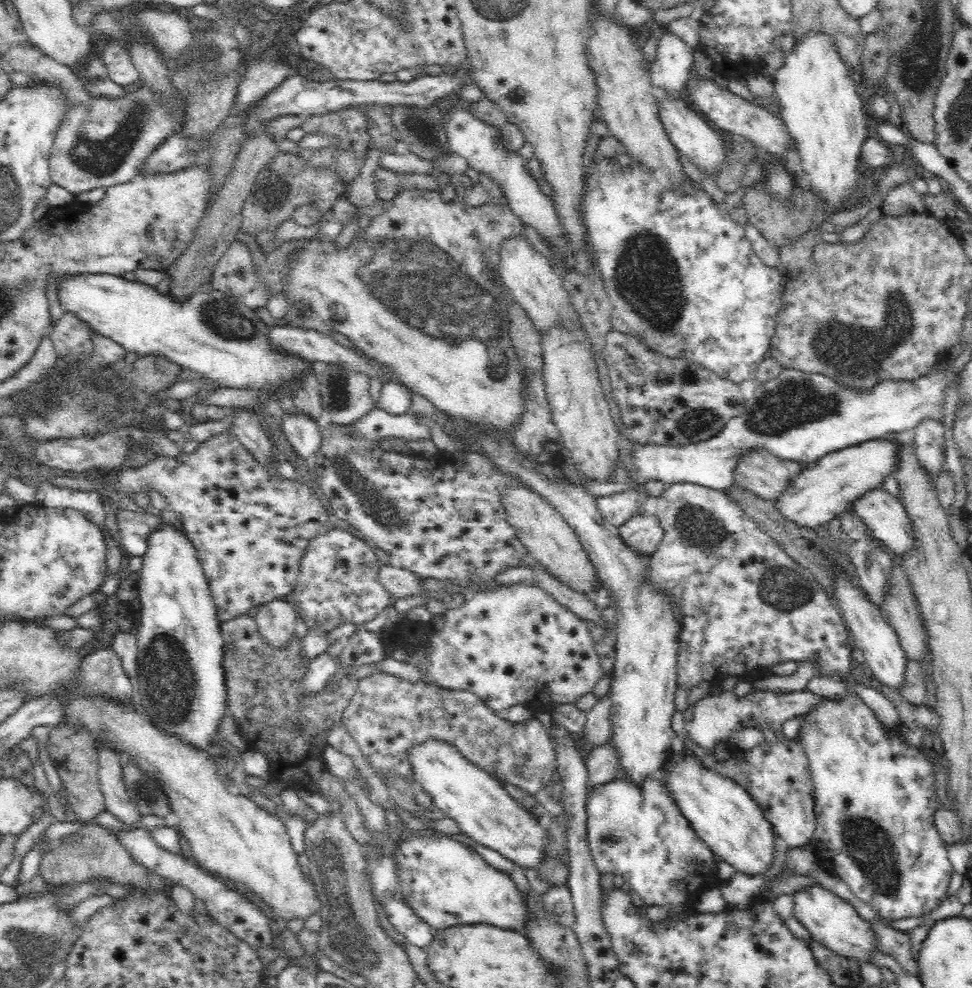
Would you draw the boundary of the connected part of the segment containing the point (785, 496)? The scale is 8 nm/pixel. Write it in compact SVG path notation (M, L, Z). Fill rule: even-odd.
M872 439L842 450L824 454L816 466L804 468L788 480L775 496L773 509L784 523L798 528L821 528L836 513L851 508L854 497L871 486L880 485L894 470L893 444L883 439Z

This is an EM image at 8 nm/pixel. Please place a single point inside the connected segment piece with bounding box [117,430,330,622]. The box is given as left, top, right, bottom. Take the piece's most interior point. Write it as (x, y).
(251, 526)

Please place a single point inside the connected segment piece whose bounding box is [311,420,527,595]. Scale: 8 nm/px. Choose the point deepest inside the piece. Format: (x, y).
(440, 517)

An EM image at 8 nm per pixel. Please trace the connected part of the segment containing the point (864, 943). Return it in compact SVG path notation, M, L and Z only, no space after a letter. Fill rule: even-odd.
M818 883L802 885L802 888L794 889L790 893L792 898L793 916L804 929L812 935L813 941L822 944L825 948L836 952L846 958L857 958L858 960L868 960L870 952L875 950L873 935L868 928L866 920L862 919L855 908L848 901L838 897L828 889L822 888Z

